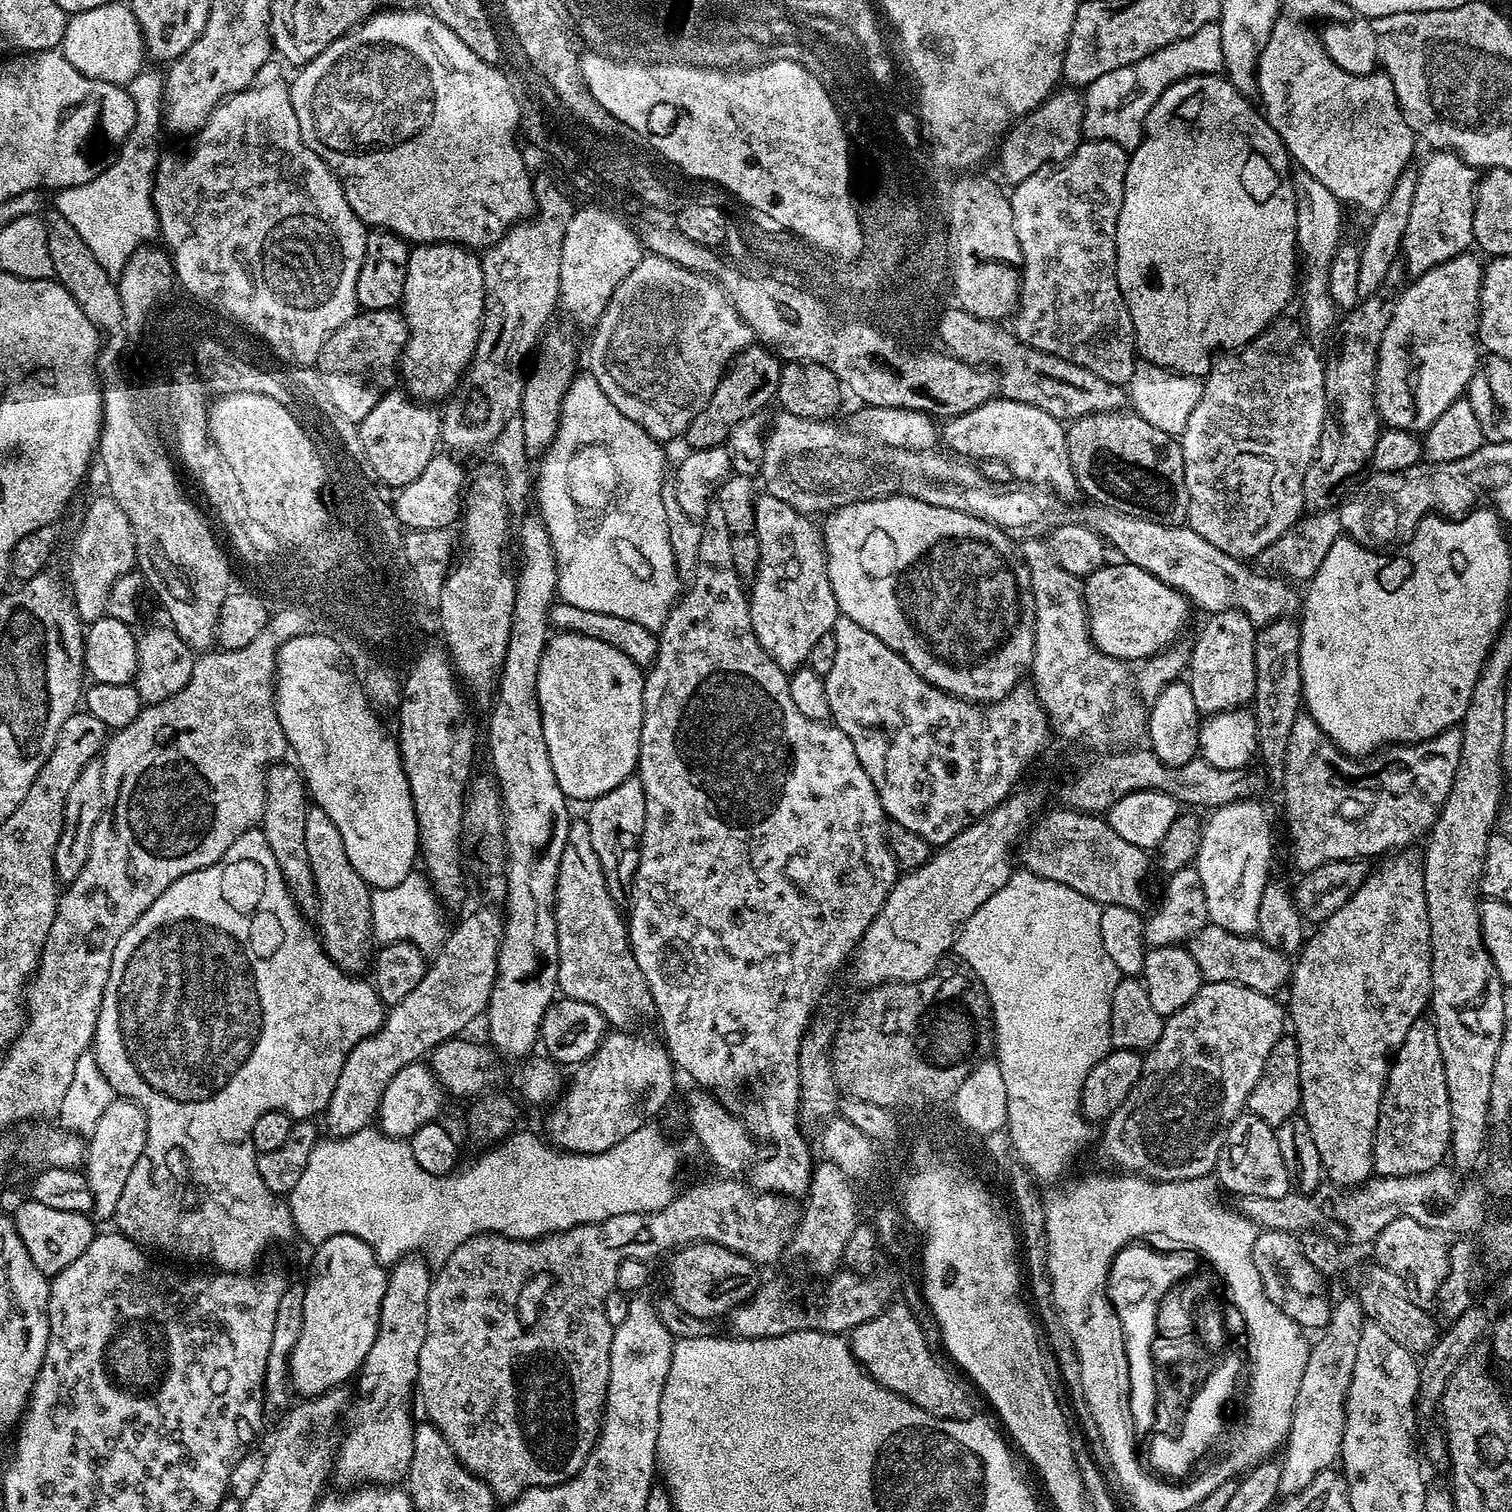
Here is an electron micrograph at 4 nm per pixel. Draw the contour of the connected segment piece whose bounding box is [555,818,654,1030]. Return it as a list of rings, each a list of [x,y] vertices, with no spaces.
[[[573,819],[568,825],[566,846],[556,875],[555,910],[560,959],[556,987],[561,997],[594,1006],[613,1029],[628,1030],[635,1020],[651,1017],[654,1005],[646,978],[632,953],[628,925],[620,907],[608,889],[602,862],[598,862],[598,854],[594,854],[587,819]]]

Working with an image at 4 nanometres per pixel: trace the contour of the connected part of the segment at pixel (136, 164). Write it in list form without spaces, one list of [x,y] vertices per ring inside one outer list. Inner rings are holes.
[[[145,70],[132,79],[127,85],[128,93],[132,95],[132,101],[136,107],[136,121],[134,130],[125,138],[124,143],[119,145],[120,157],[105,167],[98,178],[86,182],[75,193],[76,204],[72,212],[67,213],[69,222],[80,230],[80,234],[86,245],[90,246],[91,253],[108,275],[119,278],[124,273],[124,267],[130,262],[130,258],[139,248],[151,245],[152,239],[157,239],[160,231],[160,219],[156,217],[156,206],[152,201],[152,188],[156,185],[156,173],[161,163],[160,157],[160,132],[162,133],[162,121],[164,118],[164,76],[161,73]]]

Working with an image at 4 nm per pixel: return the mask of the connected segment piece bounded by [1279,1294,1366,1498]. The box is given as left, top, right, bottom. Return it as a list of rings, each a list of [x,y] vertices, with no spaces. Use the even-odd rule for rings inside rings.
[[[1347,1294],[1335,1301],[1328,1316],[1328,1327],[1319,1333],[1320,1341],[1308,1350],[1306,1370],[1292,1411],[1292,1429],[1282,1449],[1280,1466],[1280,1496],[1287,1498],[1306,1490],[1320,1472],[1333,1467],[1340,1459],[1344,1433],[1344,1401],[1352,1381],[1354,1357],[1358,1355],[1358,1338],[1366,1317],[1355,1295]]]

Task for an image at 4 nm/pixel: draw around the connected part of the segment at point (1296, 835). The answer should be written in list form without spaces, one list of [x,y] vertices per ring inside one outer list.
[[[1301,714],[1294,726],[1290,726],[1286,750],[1282,785],[1284,820],[1288,823],[1288,840],[1292,843],[1292,860],[1300,867],[1301,873],[1306,873],[1335,860],[1380,858],[1393,850],[1407,849],[1408,843],[1420,835],[1421,839],[1438,818],[1450,794],[1450,786],[1454,786],[1462,734],[1459,727],[1447,728],[1429,740],[1419,740],[1411,746],[1389,746],[1371,756],[1356,759],[1345,756],[1312,716]]]

